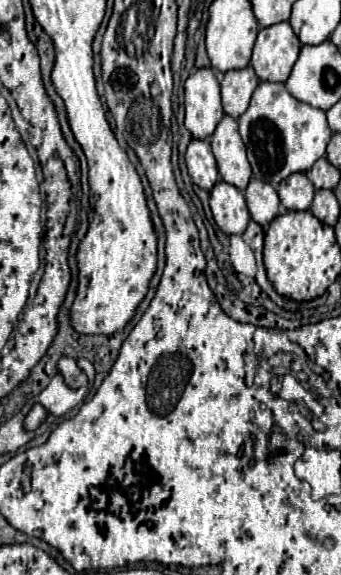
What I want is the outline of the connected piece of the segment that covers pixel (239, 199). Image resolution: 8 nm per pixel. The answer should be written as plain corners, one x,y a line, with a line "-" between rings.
224,180
210,190
210,210
216,224
226,234
242,234
250,222
244,192

